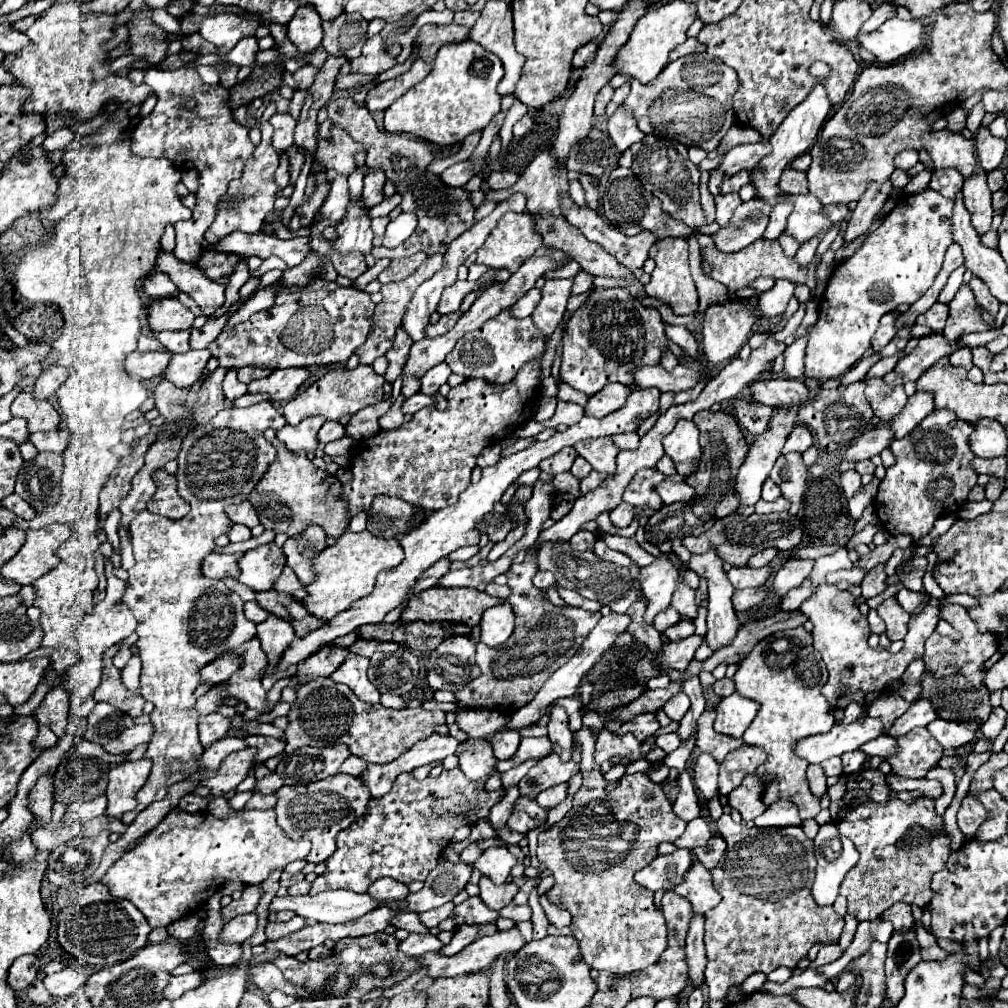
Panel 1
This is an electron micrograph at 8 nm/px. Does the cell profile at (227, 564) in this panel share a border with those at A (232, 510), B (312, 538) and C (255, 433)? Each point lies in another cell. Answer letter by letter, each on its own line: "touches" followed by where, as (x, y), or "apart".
A: apart
B: apart
C: touches (204, 574)

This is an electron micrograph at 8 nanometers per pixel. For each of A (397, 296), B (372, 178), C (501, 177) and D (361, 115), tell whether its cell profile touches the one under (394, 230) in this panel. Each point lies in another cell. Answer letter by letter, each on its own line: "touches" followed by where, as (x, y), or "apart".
A: apart
B: apart
C: apart
D: touches (407, 237)

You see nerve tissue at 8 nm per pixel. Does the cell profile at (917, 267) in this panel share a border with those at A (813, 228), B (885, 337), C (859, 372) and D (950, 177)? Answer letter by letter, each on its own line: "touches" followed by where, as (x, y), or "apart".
A: apart
B: touches (877, 326)
C: touches (851, 367)
D: touches (940, 193)

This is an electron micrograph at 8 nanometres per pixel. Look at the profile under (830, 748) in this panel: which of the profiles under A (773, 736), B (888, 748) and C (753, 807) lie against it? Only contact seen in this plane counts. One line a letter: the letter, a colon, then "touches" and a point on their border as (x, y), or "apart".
A: touches (805, 737)
B: touches (871, 740)
C: apart

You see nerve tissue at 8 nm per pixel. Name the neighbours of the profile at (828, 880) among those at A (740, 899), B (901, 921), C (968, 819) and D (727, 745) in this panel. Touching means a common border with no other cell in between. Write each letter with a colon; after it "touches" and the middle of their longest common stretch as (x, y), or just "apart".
A: touches (813, 879)
B: apart
C: apart
D: apart

